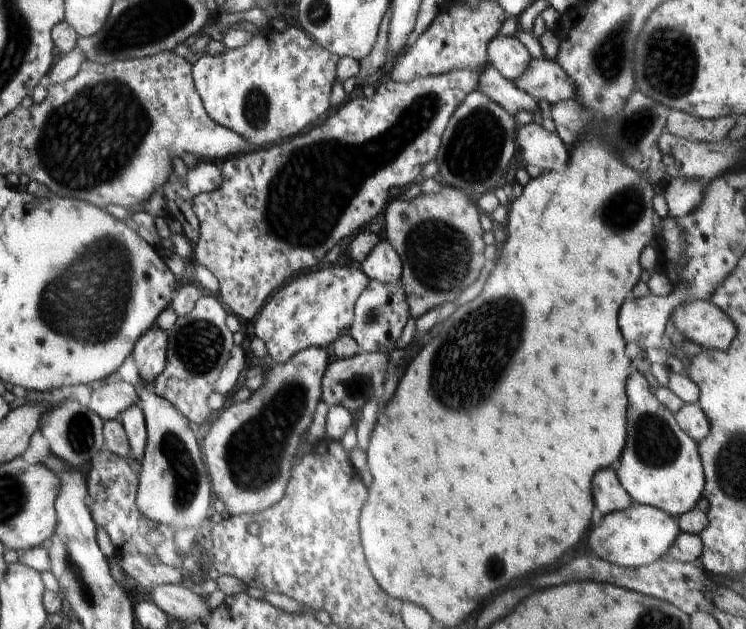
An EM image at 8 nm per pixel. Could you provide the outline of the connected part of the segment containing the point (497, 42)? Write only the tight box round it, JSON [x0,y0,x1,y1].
[486,35,532,80]

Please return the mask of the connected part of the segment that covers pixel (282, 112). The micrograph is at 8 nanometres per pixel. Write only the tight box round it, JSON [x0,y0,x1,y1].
[192,23,338,149]

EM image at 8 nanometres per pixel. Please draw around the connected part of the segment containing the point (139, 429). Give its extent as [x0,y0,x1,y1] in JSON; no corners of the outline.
[120,404,148,463]

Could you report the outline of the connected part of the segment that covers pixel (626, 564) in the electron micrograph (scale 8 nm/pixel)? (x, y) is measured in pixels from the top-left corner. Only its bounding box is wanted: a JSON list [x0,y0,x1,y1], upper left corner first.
[588,500,680,568]

